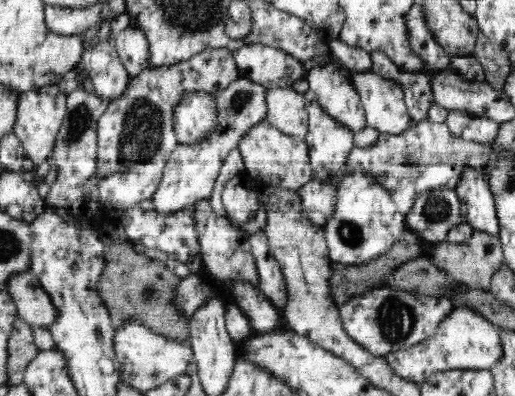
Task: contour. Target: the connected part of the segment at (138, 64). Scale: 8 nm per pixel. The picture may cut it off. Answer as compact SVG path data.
M130 24L127 31L115 35L112 42L130 77L135 77L149 68L149 43L137 26Z

